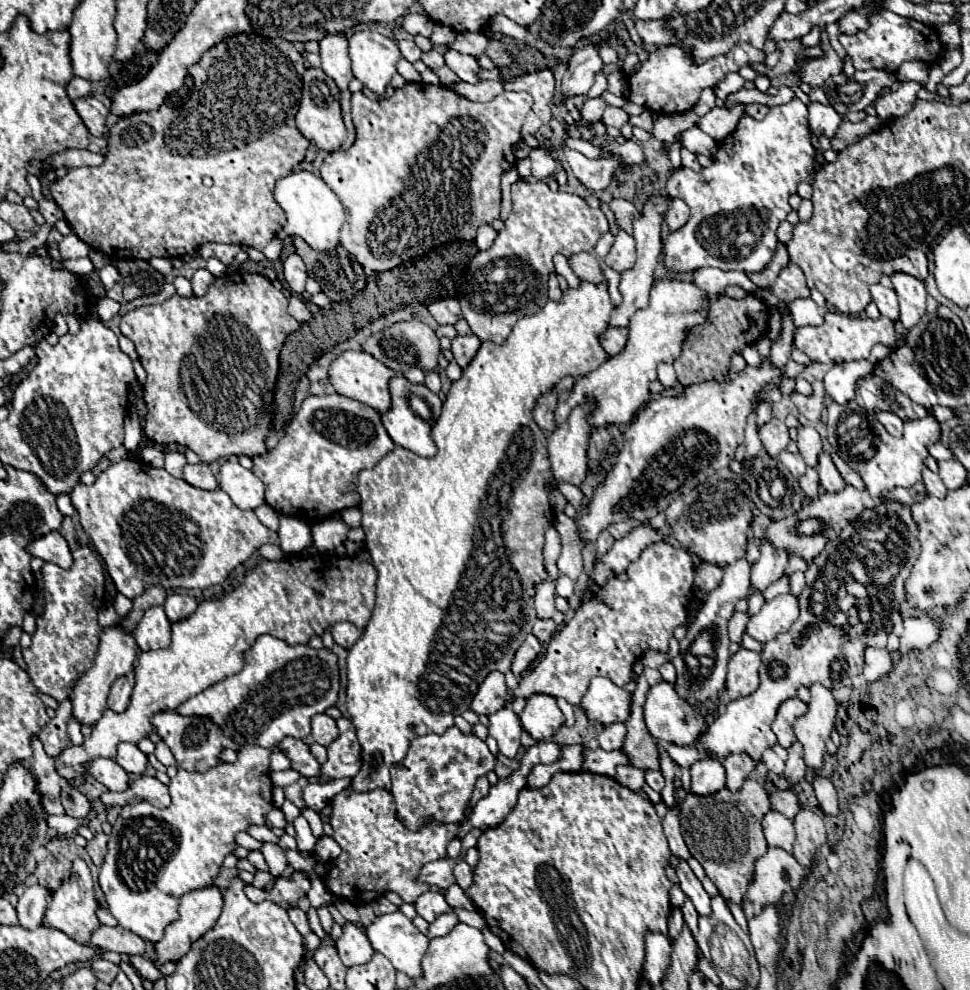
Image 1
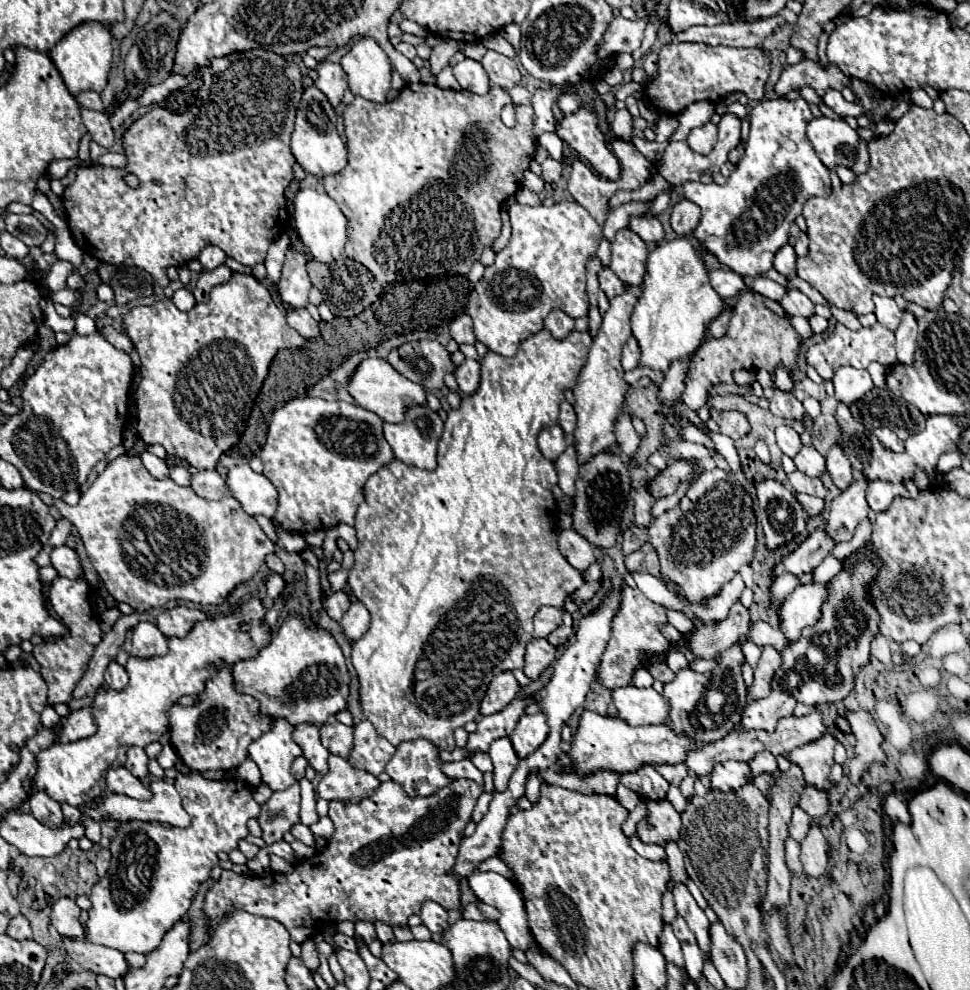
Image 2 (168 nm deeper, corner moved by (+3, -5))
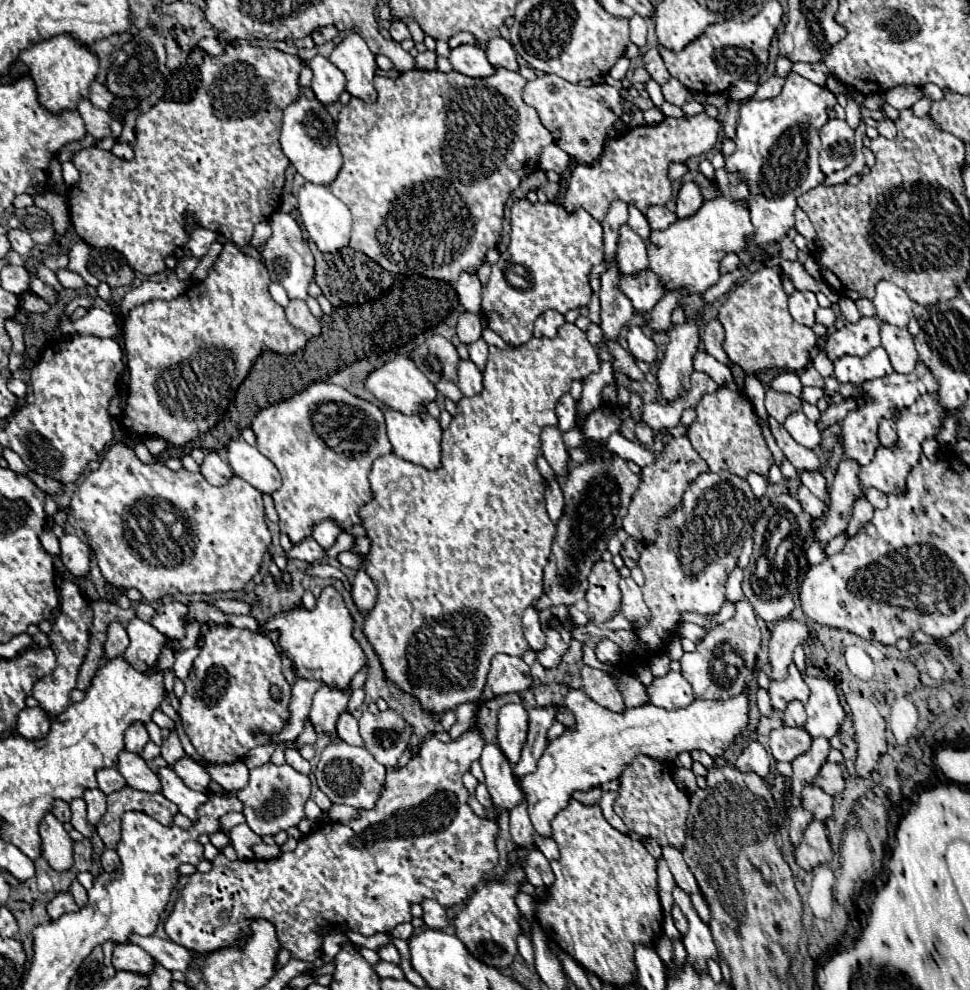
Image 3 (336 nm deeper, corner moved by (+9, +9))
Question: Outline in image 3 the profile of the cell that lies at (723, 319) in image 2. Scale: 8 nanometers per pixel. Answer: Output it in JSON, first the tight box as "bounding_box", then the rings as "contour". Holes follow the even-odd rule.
{"bounding_box":[703,319,731,365],"contour":[[[711,319],[705,329],[703,329],[703,345],[705,345],[705,351],[709,355],[713,355],[717,361],[725,363],[725,365],[731,365],[725,349],[723,349],[723,325],[717,321],[717,319]]]}

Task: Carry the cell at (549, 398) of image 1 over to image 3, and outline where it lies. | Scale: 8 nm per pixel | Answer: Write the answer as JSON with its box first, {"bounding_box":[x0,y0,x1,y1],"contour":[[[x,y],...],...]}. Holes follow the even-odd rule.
{"bounding_box":[541,427,569,479],"contour":[[[545,427],[541,433],[543,441],[543,455],[551,465],[557,479],[569,475],[569,453],[561,439],[561,431],[557,427]]]}

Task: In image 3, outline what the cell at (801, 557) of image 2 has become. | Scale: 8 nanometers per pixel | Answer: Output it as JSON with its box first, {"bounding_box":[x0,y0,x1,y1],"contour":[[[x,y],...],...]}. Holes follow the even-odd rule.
{"bounding_box":[815,459,865,545],"contour":[[[843,459],[839,463],[835,481],[833,481],[833,497],[827,503],[825,511],[825,523],[817,529],[815,541],[827,545],[833,537],[843,533],[849,525],[851,513],[853,513],[853,503],[857,499],[865,497],[865,487],[859,481],[859,463],[851,459]]]}

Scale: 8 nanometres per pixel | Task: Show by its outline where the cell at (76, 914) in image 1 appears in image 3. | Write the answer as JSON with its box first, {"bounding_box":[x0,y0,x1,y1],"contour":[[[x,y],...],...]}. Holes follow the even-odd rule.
{"bounding_box":[47,891,79,921],"contour":[[[69,891],[57,893],[57,897],[47,905],[47,911],[49,911],[49,915],[51,915],[53,921],[59,919],[61,915],[65,915],[65,913],[75,913],[77,909],[79,909],[79,907],[77,907],[77,903],[73,901],[73,897],[71,897]]]}

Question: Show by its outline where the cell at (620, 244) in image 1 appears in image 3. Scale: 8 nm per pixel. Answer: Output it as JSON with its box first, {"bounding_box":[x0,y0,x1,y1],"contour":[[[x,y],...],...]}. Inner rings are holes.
{"bounding_box":[617,225,647,275],"contour":[[[627,225],[621,227],[617,267],[625,275],[635,275],[647,269],[647,245],[645,241]]]}

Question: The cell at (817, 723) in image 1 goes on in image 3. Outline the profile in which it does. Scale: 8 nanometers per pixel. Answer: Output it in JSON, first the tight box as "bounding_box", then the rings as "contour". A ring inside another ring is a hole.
{"bounding_box":[791,737,829,797],"contour":[[[815,737],[813,745],[807,753],[799,755],[791,765],[793,765],[793,777],[791,777],[791,785],[793,785],[793,795],[801,797],[803,787],[811,785],[821,769],[821,765],[827,761],[829,755],[829,741],[823,737]]]}

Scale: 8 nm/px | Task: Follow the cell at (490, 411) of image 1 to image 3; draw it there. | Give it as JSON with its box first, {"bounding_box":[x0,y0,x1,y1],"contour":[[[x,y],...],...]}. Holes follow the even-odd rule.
{"bounding_box":[359,323,599,711],"contour":[[[565,323],[555,339],[543,337],[535,339],[531,337],[529,343],[503,351],[499,347],[489,347],[489,363],[483,373],[483,393],[475,397],[463,397],[457,403],[457,417],[453,417],[451,427],[443,431],[441,447],[443,447],[443,467],[437,471],[427,471],[425,467],[413,465],[409,461],[399,459],[395,453],[383,455],[373,463],[373,471],[369,473],[371,489],[375,493],[375,499],[359,509],[359,515],[363,519],[363,525],[367,527],[367,535],[371,537],[371,551],[367,555],[367,561],[363,563],[363,571],[367,571],[379,589],[379,599],[377,605],[369,611],[363,633],[371,641],[373,649],[381,657],[383,669],[391,681],[399,685],[403,691],[411,691],[413,697],[417,697],[423,705],[425,711],[449,711],[455,709],[461,703],[479,699],[485,683],[487,683],[487,673],[491,667],[491,659],[497,653],[505,655],[517,655],[523,657],[523,653],[529,649],[525,637],[523,637],[523,627],[521,627],[521,615],[527,609],[527,605],[533,605],[533,601],[543,593],[543,569],[547,565],[547,559],[551,555],[551,545],[555,539],[555,523],[549,519],[545,511],[545,495],[543,495],[543,477],[537,469],[535,459],[541,455],[541,431],[549,425],[557,425],[557,415],[555,415],[555,403],[559,397],[569,391],[571,381],[575,379],[585,379],[591,373],[599,371],[599,357],[595,347],[587,341],[585,331],[581,331],[573,323]]]}

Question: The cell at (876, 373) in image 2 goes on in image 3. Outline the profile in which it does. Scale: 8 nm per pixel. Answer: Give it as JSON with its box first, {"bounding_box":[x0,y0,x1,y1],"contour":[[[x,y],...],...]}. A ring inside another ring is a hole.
{"bounding_box":[841,361,939,465],"contour":[[[917,361],[917,367],[909,375],[893,373],[889,377],[865,381],[861,385],[861,399],[863,399],[863,403],[857,409],[849,411],[847,417],[843,419],[843,425],[841,425],[845,457],[847,459],[855,459],[859,465],[869,465],[873,455],[875,455],[875,449],[879,449],[879,445],[881,445],[879,437],[877,437],[879,421],[881,419],[897,419],[903,409],[913,405],[923,393],[935,391],[937,387],[939,385],[937,385],[931,369],[927,369],[927,365],[923,365],[921,361]]]}

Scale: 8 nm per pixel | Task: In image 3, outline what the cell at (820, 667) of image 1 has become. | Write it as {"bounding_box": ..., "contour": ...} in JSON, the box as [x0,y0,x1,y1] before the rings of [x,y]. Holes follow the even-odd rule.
{"bounding_box":[769,665,809,709],"contour":[[[791,665],[789,669],[789,677],[785,681],[773,681],[771,689],[769,689],[769,697],[775,709],[785,709],[793,699],[807,703],[809,699],[809,687],[803,685],[803,677],[797,671],[795,665]]]}

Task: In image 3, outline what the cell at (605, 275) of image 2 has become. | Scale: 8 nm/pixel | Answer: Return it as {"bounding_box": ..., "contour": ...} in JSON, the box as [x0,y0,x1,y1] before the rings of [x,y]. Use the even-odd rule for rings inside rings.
{"bounding_box":[619,271,663,313],"contour":[[[643,271],[635,277],[623,275],[619,287],[639,313],[649,313],[659,297],[663,297],[663,285],[659,285],[659,277],[655,277],[655,273],[651,271]]]}

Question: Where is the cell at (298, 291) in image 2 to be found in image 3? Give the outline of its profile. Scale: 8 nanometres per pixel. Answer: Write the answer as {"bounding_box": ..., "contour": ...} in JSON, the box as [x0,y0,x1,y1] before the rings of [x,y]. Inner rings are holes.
{"bounding_box":[261,211,315,299],"contour":[[[283,211],[273,213],[271,227],[273,227],[273,235],[261,245],[261,257],[269,271],[269,277],[271,277],[271,281],[285,287],[289,299],[305,299],[309,283],[315,281],[315,271],[313,271],[315,261],[303,239],[303,233],[301,233],[299,225],[295,223],[295,219]]]}

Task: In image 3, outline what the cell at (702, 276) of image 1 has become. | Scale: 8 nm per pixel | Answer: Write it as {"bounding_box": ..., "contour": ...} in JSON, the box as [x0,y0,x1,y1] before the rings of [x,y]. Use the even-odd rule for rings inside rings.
{"bounding_box":[721,253,741,273],"contour":[[[735,253],[725,255],[725,259],[721,261],[721,273],[733,273],[741,267],[741,259]]]}

